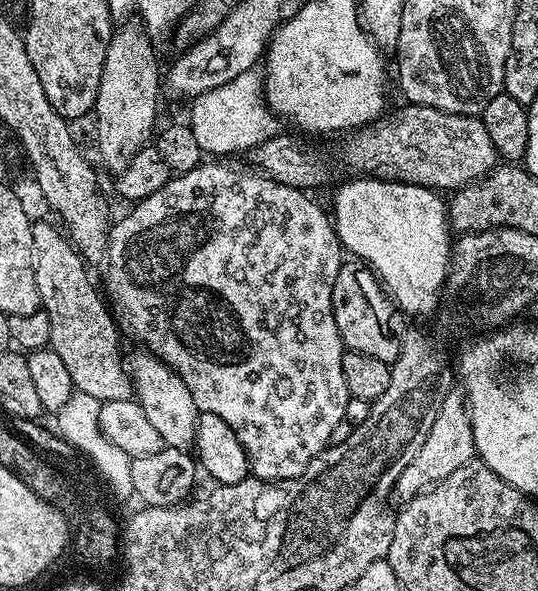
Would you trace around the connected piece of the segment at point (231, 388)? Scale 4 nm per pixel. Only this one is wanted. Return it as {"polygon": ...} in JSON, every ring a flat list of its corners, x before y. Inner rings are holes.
{"polygon":[[204,162,198,168,189,170,188,172,180,172,172,175,171,180,165,186,161,186,161,190,157,190,157,194,149,194,149,198,138,201,134,205,135,208,128,216,123,216,120,220,116,219,111,225,111,233,107,239,107,254,105,257,105,269,107,268,107,290,105,289,106,299,109,301,110,307,113,309,114,315,117,317,118,327,125,330,128,328,137,339,140,340,142,347,151,355,159,360,164,360,177,375,181,378,181,382,185,382,185,386,189,386,189,394,193,394,193,402,197,402,200,412,208,412,209,414,217,414,217,418,222,418,225,422,229,422,229,426,237,434,237,438,241,442,241,446,247,455,247,467,250,475,257,480,265,480,274,482,277,480,295,480,305,470,305,466,309,466,309,462,313,462,313,458,317,458,317,454,321,454,323,449,332,443,335,431,338,430,339,424,344,423,343,415,345,414,345,406,349,399,347,387,345,386,345,374,341,374,341,358,345,351,343,339,337,330,337,322,333,318,333,282,337,278,339,268,345,263,345,249,339,242,339,236,335,233,335,226,330,215,323,213,323,208,319,204,314,204,310,200,308,193,302,188,294,188,293,186,285,186,276,180,270,180,268,176,263,175,258,170,250,170,251,172,242,172,239,168,230,168,227,162]]}

